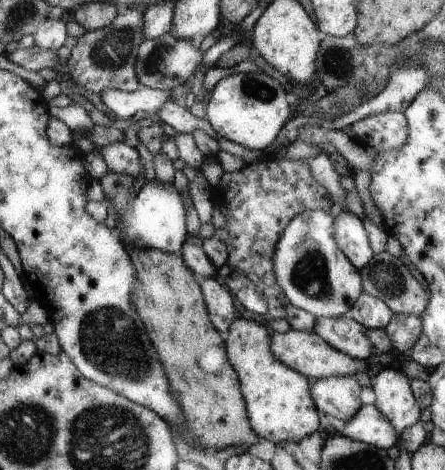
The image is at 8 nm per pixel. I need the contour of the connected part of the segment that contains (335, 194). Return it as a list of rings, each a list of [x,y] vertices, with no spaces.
[[[325,151],[318,153],[315,157],[304,161],[309,167],[313,177],[331,194],[336,209],[349,210],[344,201],[342,185],[339,184],[340,173],[333,167],[329,154]]]

